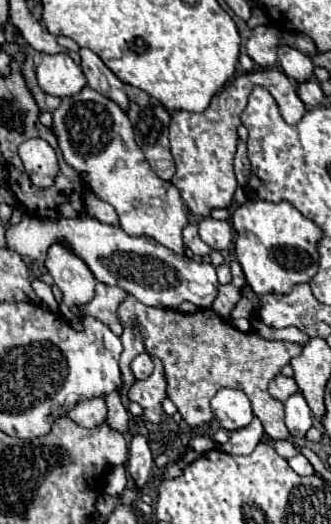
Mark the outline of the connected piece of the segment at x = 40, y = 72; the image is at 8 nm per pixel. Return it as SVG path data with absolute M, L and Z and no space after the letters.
M68 53L44 55L42 63L36 67L38 85L56 97L70 97L86 87L86 77L82 69L72 61Z

